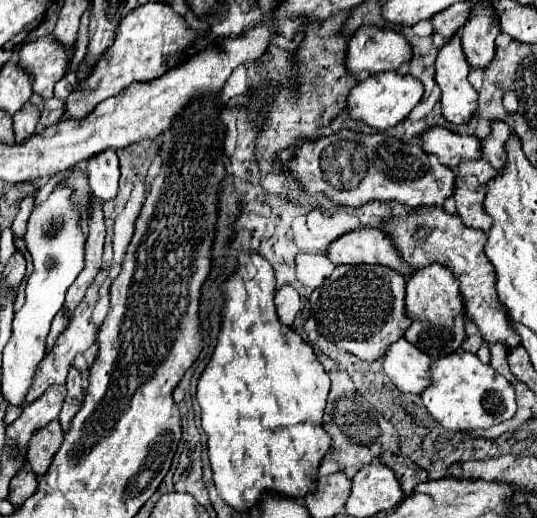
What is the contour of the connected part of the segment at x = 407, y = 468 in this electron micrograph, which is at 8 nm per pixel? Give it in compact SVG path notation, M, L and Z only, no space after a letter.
M385 452L385 454L379 456L379 460L381 460L383 464L387 464L387 466L397 474L397 480L399 480L401 490L403 490L405 496L409 496L419 482L429 480L429 478L427 478L427 470L419 468L413 460L405 458L405 456L403 456L403 460L401 460L401 454L389 454L389 452Z

